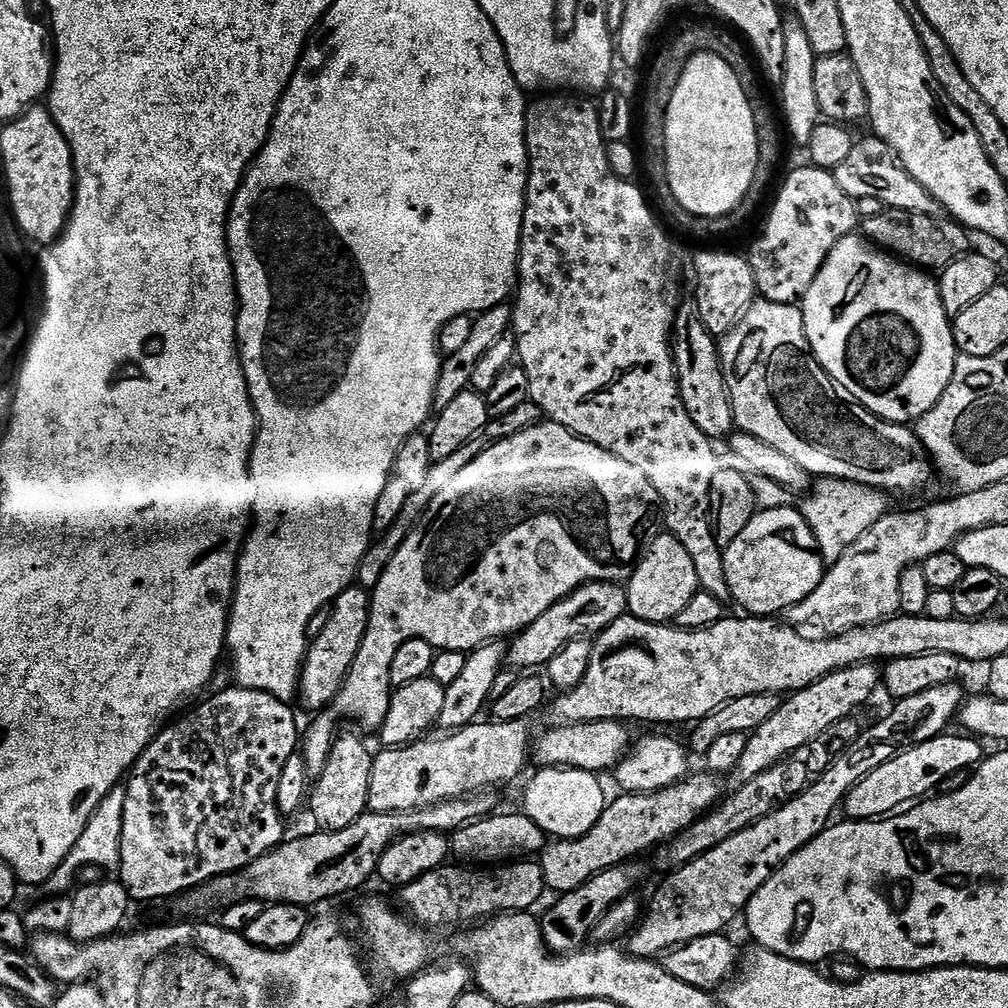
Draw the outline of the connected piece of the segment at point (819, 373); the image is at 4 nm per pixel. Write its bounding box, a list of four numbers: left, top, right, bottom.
[719,298,934,496]

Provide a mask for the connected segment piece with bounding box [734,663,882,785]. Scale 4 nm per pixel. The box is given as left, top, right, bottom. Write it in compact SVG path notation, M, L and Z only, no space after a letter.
M875 663L859 664L830 674L806 686L801 692L791 693L781 702L778 710L774 710L774 715L767 722L762 722L758 730L750 733L746 742L746 751L742 753L742 759L738 761L734 773L735 783L741 785L750 782L758 778L758 774L770 770L785 758L799 753L796 752L799 748L807 749L821 734L830 730L830 726L856 714L856 711L875 694L876 688L878 692L881 684L882 672Z

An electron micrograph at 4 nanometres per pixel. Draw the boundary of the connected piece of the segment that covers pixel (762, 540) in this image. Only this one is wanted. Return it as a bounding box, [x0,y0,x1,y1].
[723,506,826,618]

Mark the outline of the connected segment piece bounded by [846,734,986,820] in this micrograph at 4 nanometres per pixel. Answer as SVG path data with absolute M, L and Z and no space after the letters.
M945 734L925 744L919 744L917 748L908 748L905 752L899 752L890 762L878 766L878 770L862 778L862 782L848 793L846 809L848 808L849 817L852 820L879 820L887 817L935 793L937 791L935 788L943 780L948 780L959 772L967 773L975 769L980 761L985 759L985 745L979 739L967 734L952 735Z

